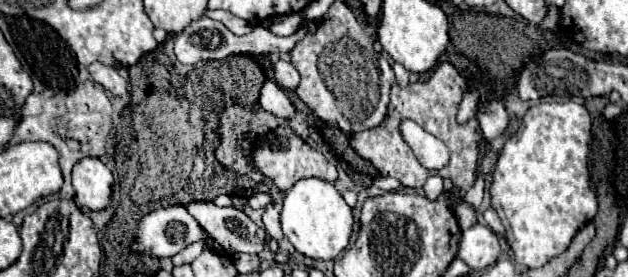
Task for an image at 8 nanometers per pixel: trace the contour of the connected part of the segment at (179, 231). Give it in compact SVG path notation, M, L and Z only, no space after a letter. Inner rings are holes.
M169 206L169 208L159 208L151 214L147 214L139 226L137 226L137 240L131 244L133 252L139 254L149 254L157 258L171 258L183 248L187 248L191 242L201 242L207 240L207 232L199 226L199 222L185 210L185 206Z

